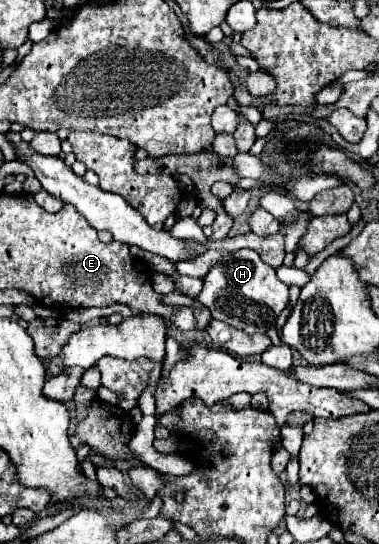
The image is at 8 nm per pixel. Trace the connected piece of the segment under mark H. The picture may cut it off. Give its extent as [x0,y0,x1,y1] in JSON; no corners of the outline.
[197,249,289,335]

